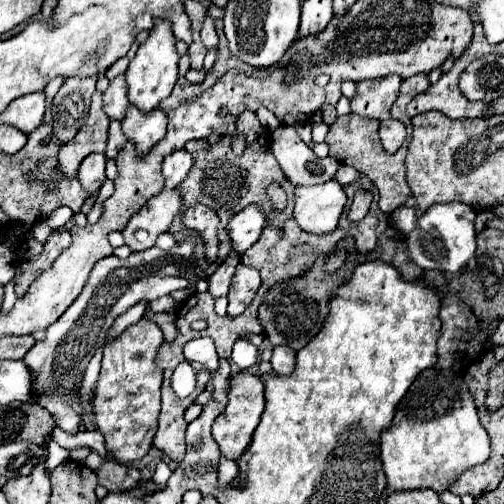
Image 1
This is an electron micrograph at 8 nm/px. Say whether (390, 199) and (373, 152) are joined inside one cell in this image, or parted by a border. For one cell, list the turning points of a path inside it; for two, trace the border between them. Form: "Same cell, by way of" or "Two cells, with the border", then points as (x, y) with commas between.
Same cell, by way of (381, 177)

